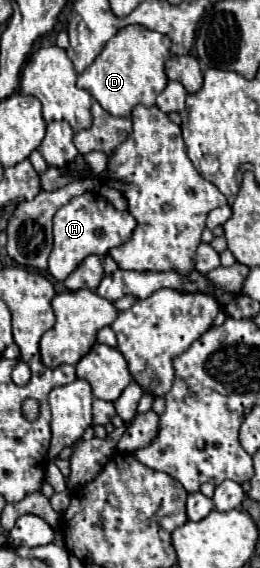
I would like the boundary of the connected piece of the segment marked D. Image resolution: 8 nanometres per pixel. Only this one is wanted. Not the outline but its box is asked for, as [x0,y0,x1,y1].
[77,25,171,117]

